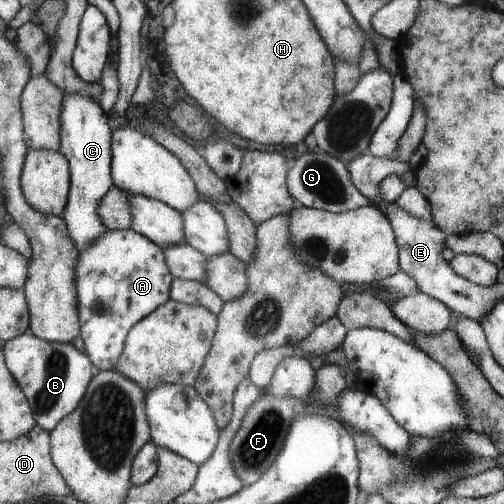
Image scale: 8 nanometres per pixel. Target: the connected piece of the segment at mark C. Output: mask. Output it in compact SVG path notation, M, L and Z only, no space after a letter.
M74 94L66 97L63 114L63 147L62 152L71 161L73 172L71 199L64 218L68 221L72 238L78 244L80 252L92 248L106 232L110 232L107 221L100 213L104 198L114 190L114 143L115 129L112 128L109 112L99 100L88 94Z

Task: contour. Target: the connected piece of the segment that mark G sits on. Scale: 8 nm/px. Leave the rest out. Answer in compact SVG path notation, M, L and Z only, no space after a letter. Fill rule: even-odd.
M310 150L291 162L290 170L286 175L286 184L289 194L297 201L297 205L331 213L341 213L371 203L368 197L356 188L351 179L350 170L347 170L343 161L336 157L330 156L328 153L316 154Z

